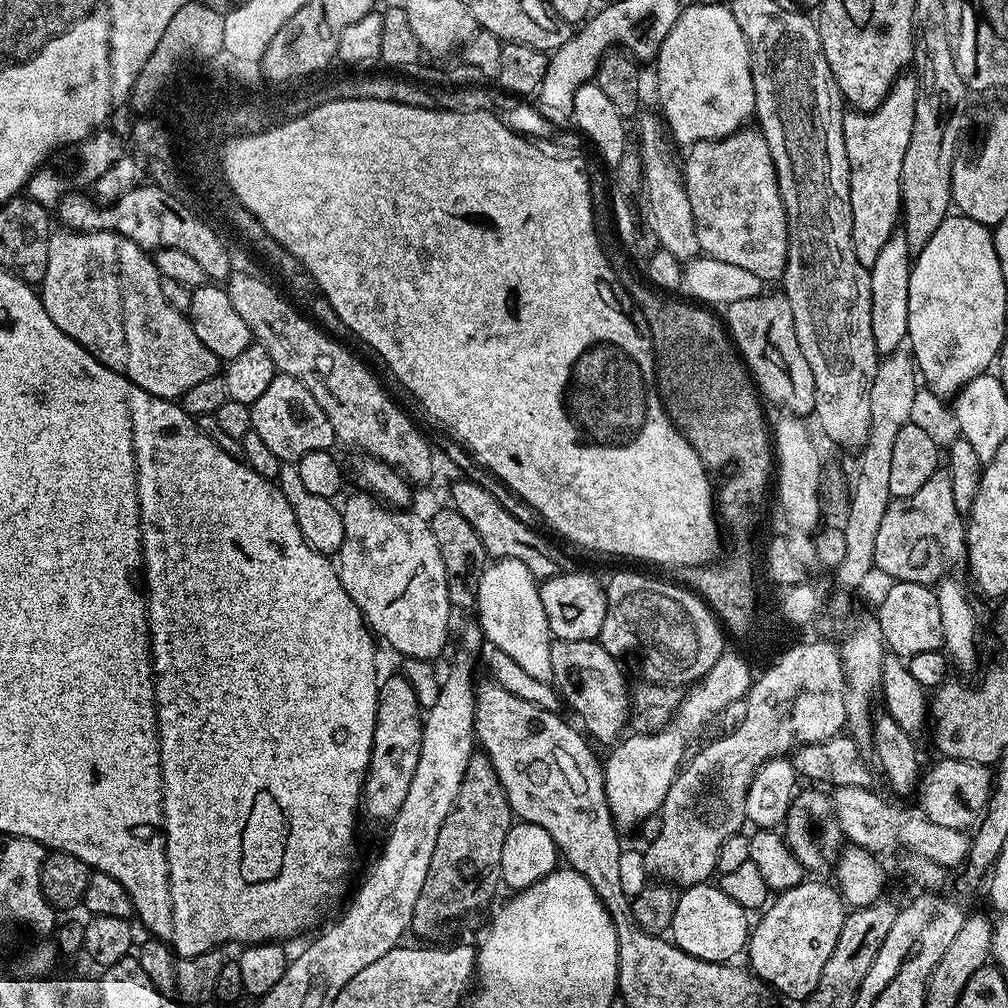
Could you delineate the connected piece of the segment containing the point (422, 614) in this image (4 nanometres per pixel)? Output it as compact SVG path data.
M356 490L348 501L343 502L342 511L345 541L338 553L338 571L346 594L350 594L364 613L369 629L394 651L401 652L401 657L435 661L436 655L448 644L448 623L452 620L454 609L448 593L446 566L442 562L438 542L434 542L431 523L425 517L423 520L415 516L412 510L385 506L364 490Z

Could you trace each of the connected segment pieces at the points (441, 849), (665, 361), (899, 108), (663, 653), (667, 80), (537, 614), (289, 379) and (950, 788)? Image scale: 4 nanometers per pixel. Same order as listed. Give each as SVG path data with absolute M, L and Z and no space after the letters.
M482 750L472 753L470 762L466 762L466 774L462 774L462 786L458 786L458 798L454 802L454 806L450 810L450 814L446 814L446 822L442 822L442 830L438 830L438 842L434 845L434 854L430 858L430 871L426 873L426 879L422 885L422 891L418 894L418 902L414 905L414 918L412 919L411 931L417 932L420 936L428 936L431 932L436 932L443 926L447 920L456 920L459 916L464 916L467 912L476 912L483 904L488 904L492 900L492 887L498 884L500 880L500 863L502 862L502 845L506 843L506 834L514 827L514 813L510 802L506 798L506 790L502 786L502 782L498 778L498 770L494 770L494 762L490 762L490 758Z
M640 274L635 280L628 280L628 284L632 284L632 289L628 291L632 295L632 303L636 305L648 337L652 339L655 391L664 404L666 414L672 419L672 425L686 437L690 446L694 446L698 458L702 458L704 467L708 469L708 475L714 481L718 516L727 535L729 532L736 540L748 540L756 528L756 515L764 504L764 495L770 492L774 480L774 440L770 435L770 424L764 421L765 405L752 373L736 351L721 317L719 320L712 313L715 311L687 299L671 300L671 295L662 294Z
M902 74L888 91L887 98L872 112L848 110L844 114L842 134L848 159L852 245L854 258L858 258L858 262L862 262L862 266L867 269L874 266L882 246L886 246L890 234L897 231L902 220L902 158L906 158L906 146L910 146L915 109L916 77L912 74Z
M616 572L606 580L606 591L608 620L602 633L603 646L613 656L624 658L633 644L640 651L640 668L647 683L691 686L726 650L725 633L711 608L695 592L675 582L651 580L636 572Z
M727 3L690 6L674 22L670 34L660 47L654 61L656 67L656 92L660 95L660 108L667 129L677 145L691 146L700 140L720 140L731 132L739 132L753 119L756 111L754 82L752 81L752 59L742 26L734 22L734 14Z
M496 560L489 563L485 568L480 581L478 582L478 594L476 595L475 615L480 615L478 626L482 631L485 641L488 640L493 645L495 651L510 654L522 670L526 670L534 678L542 678L551 681L553 679L551 668L551 646L554 641L550 626L546 622L546 610L542 610L542 598L540 597L540 584L535 576L522 566L522 562L517 560Z
M277 374L266 386L262 398L251 405L251 431L264 443L264 448L277 461L298 461L314 450L329 450L337 443L334 426L326 418L326 410L318 406L314 394L293 376Z
M949 756L936 758L932 768L925 767L919 778L919 811L930 822L938 822L938 826L950 826L950 830L963 832L975 829L984 809L988 807L993 783L994 772L989 765L955 760Z

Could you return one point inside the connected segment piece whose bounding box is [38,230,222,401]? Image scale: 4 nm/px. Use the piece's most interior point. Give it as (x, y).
(103, 290)

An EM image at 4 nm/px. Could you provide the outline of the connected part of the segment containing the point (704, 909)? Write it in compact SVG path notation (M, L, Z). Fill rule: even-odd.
M715 883L689 884L677 895L670 940L694 958L727 964L747 949L750 935L748 916L749 909L738 906L738 902L734 902L734 898L727 896Z

